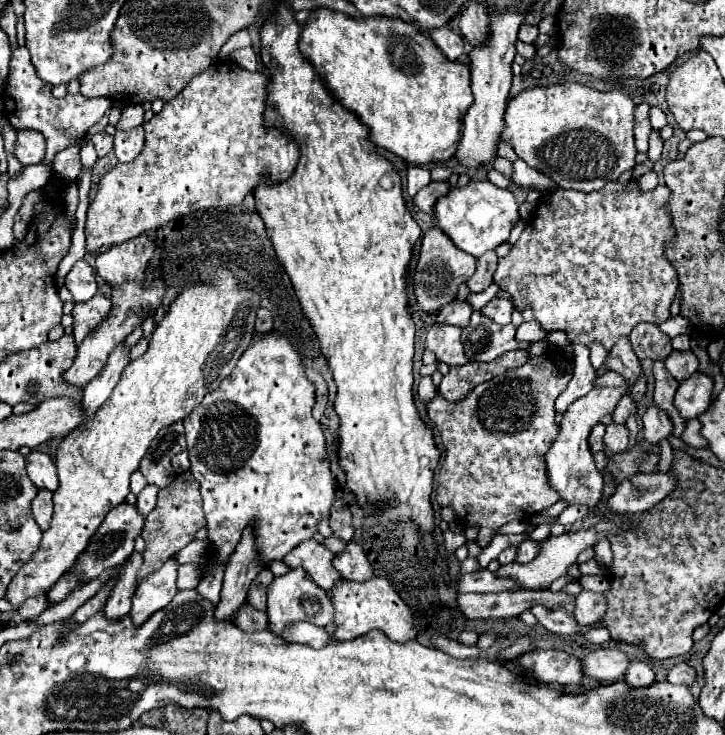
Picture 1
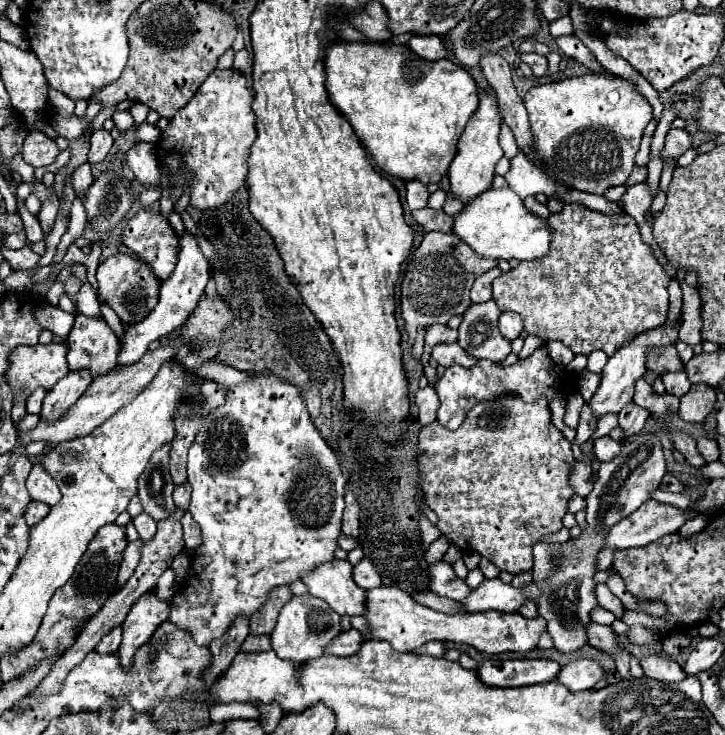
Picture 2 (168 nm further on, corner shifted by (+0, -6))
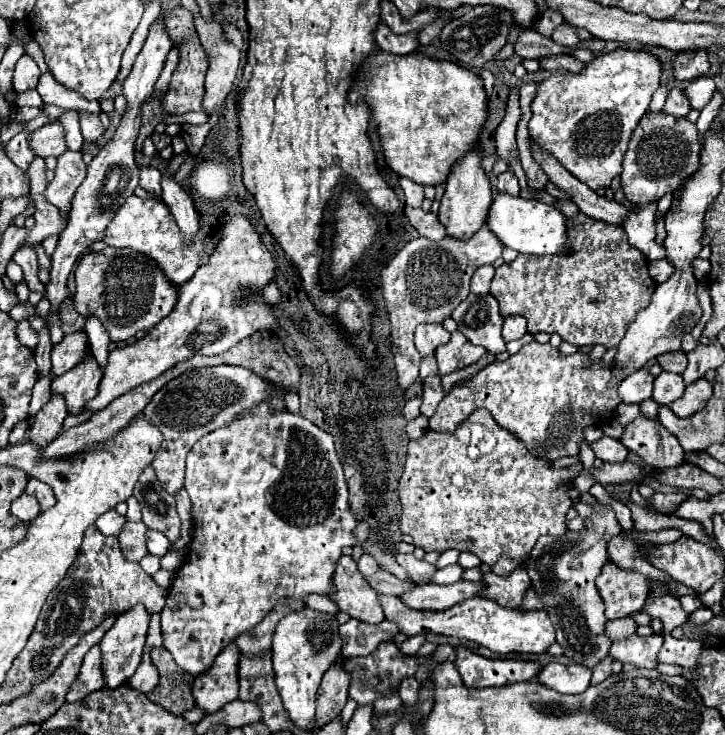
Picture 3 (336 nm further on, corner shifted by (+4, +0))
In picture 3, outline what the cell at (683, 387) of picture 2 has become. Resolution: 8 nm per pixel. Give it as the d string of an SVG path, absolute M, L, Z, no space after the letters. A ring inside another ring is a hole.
M663 371L653 385L653 399L661 405L669 405L673 401L677 401L685 391L685 383L683 377L679 373L669 373Z

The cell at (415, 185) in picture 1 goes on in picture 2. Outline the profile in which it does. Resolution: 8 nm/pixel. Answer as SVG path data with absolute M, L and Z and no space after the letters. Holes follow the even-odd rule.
M407 181L407 205L409 209L423 209L427 205L429 191L421 181Z

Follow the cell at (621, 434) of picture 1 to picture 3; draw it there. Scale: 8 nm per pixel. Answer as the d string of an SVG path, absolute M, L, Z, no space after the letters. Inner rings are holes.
M639 369L633 375L625 377L625 381L619 385L619 397L623 403L643 403L651 399L651 391L653 377L645 369Z

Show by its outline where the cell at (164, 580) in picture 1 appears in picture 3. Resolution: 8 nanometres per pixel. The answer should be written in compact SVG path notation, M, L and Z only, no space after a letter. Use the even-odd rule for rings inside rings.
M135 605L133 609L121 613L115 621L115 625L103 635L101 639L101 653L103 653L103 677L107 681L107 687L115 689L123 685L137 669L143 653L143 645L147 639L147 627L149 627L149 613L143 605Z

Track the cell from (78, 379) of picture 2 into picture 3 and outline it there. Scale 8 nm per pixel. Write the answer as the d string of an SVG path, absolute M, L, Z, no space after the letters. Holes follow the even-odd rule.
M51 395L51 399L39 409L39 413L33 419L31 425L31 441L35 445L49 445L53 437L59 435L59 429L63 425L63 419L67 417L67 405L63 395Z

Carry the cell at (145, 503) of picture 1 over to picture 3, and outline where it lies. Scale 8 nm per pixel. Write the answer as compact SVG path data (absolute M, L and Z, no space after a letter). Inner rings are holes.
M149 529L149 537L147 537L147 549L151 555L157 555L157 557L163 557L165 551L171 547L171 543L167 541L165 535L161 535L159 531L153 531Z

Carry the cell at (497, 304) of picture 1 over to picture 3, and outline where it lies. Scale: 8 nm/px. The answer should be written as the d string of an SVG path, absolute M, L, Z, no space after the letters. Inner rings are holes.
M509 315L503 323L503 339L505 341L513 341L513 339L521 339L527 333L525 327L525 317L521 315Z

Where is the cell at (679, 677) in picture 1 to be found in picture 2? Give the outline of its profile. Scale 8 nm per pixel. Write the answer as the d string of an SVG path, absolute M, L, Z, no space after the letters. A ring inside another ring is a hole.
M653 653L653 655L641 657L639 663L641 663L641 667L643 667L643 673L645 673L647 677L651 677L651 679L665 681L665 683L673 683L673 681L683 681L683 679L685 679L681 665L677 665L677 663L675 663L673 659L669 659L667 655Z

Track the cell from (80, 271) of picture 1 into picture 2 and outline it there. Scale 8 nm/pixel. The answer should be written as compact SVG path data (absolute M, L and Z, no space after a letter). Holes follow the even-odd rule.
M89 281L83 283L83 287L77 293L77 307L83 315L87 317L101 317L101 309L99 309L99 301L95 295L95 289L91 287Z

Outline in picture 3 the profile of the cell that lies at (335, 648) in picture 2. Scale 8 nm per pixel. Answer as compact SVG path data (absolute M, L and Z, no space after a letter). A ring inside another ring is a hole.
M349 619L339 627L339 633L343 639L343 657L359 657L375 651L381 641L393 639L393 635L397 633L397 625L393 625L391 621L369 625L357 619Z

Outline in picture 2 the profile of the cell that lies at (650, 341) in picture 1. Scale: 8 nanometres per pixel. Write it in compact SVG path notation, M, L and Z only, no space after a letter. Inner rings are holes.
M657 347L657 349L651 349L647 355L647 369L663 375L669 371L681 371L683 361L679 359L675 347Z

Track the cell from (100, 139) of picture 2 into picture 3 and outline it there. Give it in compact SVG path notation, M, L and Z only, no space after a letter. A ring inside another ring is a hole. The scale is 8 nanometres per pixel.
M79 111L79 115L81 115L79 123L81 123L81 131L83 131L85 141L95 143L105 131L105 127L99 121L99 115L91 115L91 113L85 113L85 111Z

